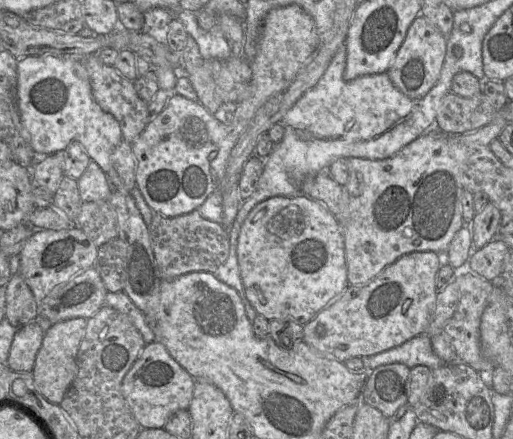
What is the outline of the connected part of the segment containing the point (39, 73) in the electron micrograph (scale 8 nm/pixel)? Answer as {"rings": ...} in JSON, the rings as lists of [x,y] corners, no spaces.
{"rings":[[[28,56],[17,64],[17,107],[23,124],[31,136],[31,146],[36,153],[52,155],[66,150],[72,143],[79,143],[85,152],[107,174],[111,155],[123,140],[119,122],[105,112],[93,97],[90,78],[83,58],[86,56]]]}

